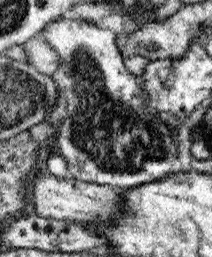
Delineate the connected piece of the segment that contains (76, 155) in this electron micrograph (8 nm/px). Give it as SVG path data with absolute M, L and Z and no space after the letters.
M70 19L48 22L44 36L50 46L60 54L62 66L53 74L53 81L63 92L69 115L59 126L58 151L66 160L68 176L75 181L107 185L121 190L164 179L178 169L178 144L176 131L161 123L142 100L142 78L132 75L124 67L124 56L117 49L117 35L109 29L102 29L92 22Z

